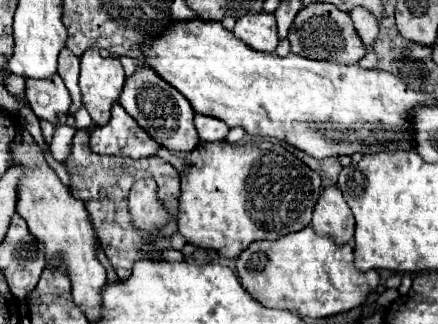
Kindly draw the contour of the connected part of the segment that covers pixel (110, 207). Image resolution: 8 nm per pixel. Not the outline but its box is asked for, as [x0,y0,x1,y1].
[64,130,180,280]

